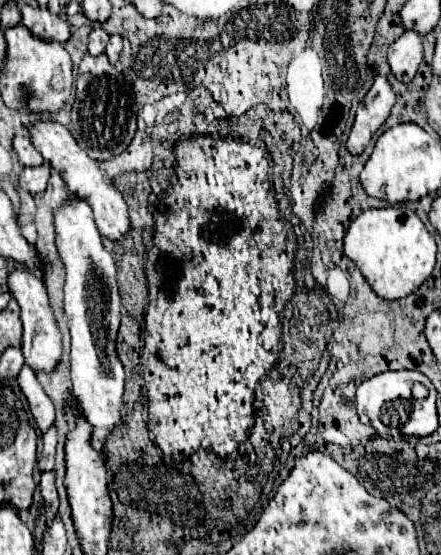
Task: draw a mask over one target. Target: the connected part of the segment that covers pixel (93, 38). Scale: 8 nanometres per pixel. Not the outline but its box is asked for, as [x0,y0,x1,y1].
[88,28,108,56]

